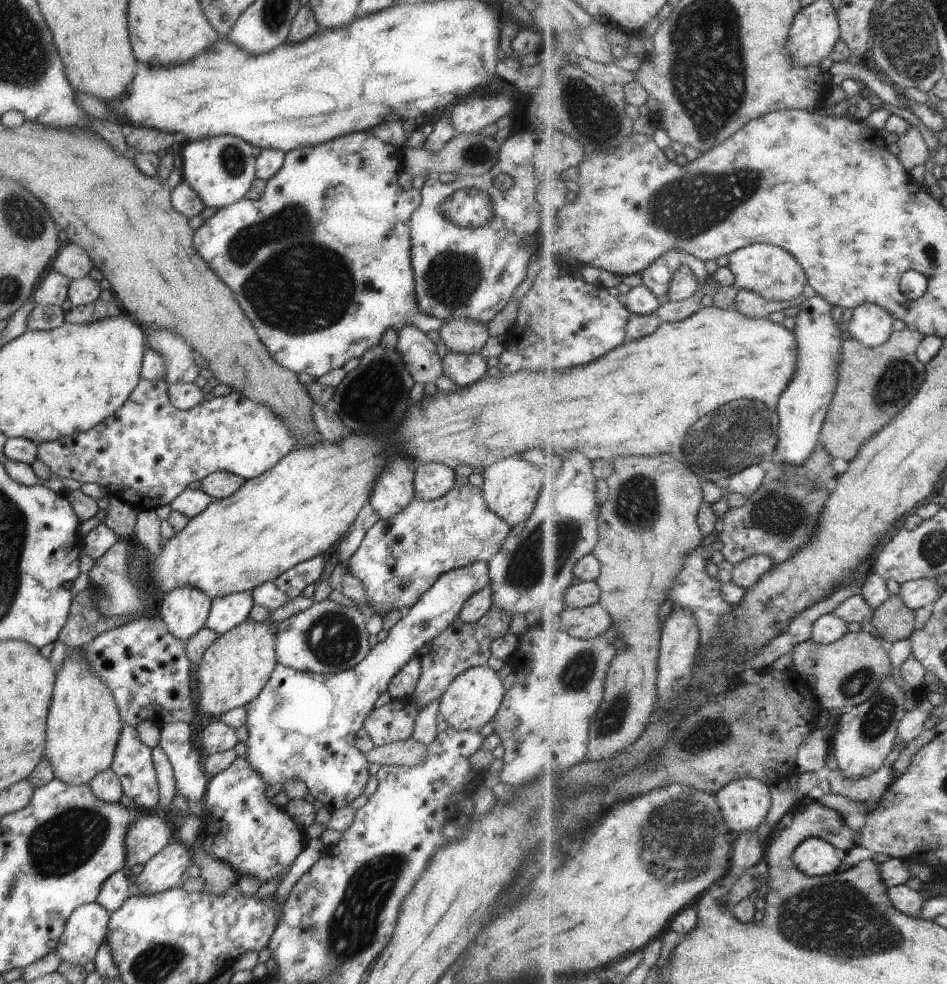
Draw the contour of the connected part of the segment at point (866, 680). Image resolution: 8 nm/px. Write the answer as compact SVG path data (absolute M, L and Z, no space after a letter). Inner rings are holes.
M863 630L860 633L848 632L840 641L830 645L817 644L813 639L799 643L793 651L792 660L792 668L801 676L815 680L814 695L823 709L831 710L847 706L853 708L867 702L893 670L886 643Z

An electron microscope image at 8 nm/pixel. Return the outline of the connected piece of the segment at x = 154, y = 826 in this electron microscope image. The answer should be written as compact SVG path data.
M122 793L118 802L136 814L136 820L132 821L124 836L124 866L144 864L169 842L171 830L161 818L152 816L151 813L137 812L133 798L126 794Z

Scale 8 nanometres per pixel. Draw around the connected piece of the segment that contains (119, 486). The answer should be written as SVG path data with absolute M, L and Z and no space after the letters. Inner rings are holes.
M139 379L125 402L113 414L85 432L38 444L36 458L50 468L53 476L71 478L80 483L95 483L105 488L107 494L140 511L168 505L187 488L188 483L200 481L215 471L236 474L244 480L256 477L298 444L282 418L276 417L267 406L241 398L235 392L202 399L191 408L179 410L169 402L166 388L164 379Z

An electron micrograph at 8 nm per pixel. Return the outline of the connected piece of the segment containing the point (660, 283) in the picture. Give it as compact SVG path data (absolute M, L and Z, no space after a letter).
M673 251L659 257L649 268L646 268L641 276L643 285L653 291L653 294L664 305L670 301L668 297L670 286L675 273L683 264L680 251Z

